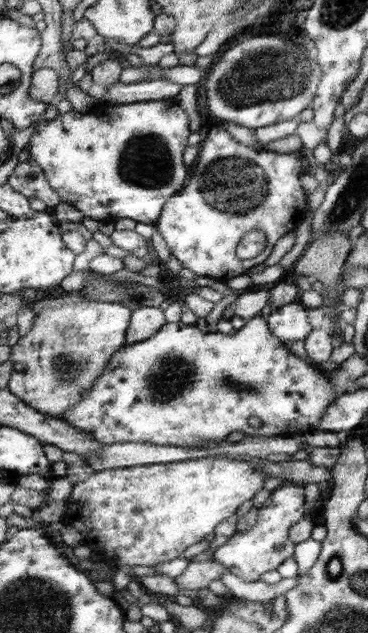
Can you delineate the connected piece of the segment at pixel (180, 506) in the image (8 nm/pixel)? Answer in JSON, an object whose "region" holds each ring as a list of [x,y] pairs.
{"region":[[[206,458],[150,464],[125,468],[110,468],[95,471],[83,482],[72,487],[67,498],[67,511],[60,520],[64,526],[73,526],[82,534],[85,544],[96,549],[95,562],[109,564],[115,578],[109,586],[112,594],[123,591],[127,584],[135,578],[131,572],[133,566],[153,567],[161,562],[171,562],[181,558],[181,554],[201,542],[207,534],[211,534],[220,522],[233,516],[235,510],[251,500],[255,492],[263,488],[267,473],[257,467],[255,470],[249,461],[243,459]]]}

